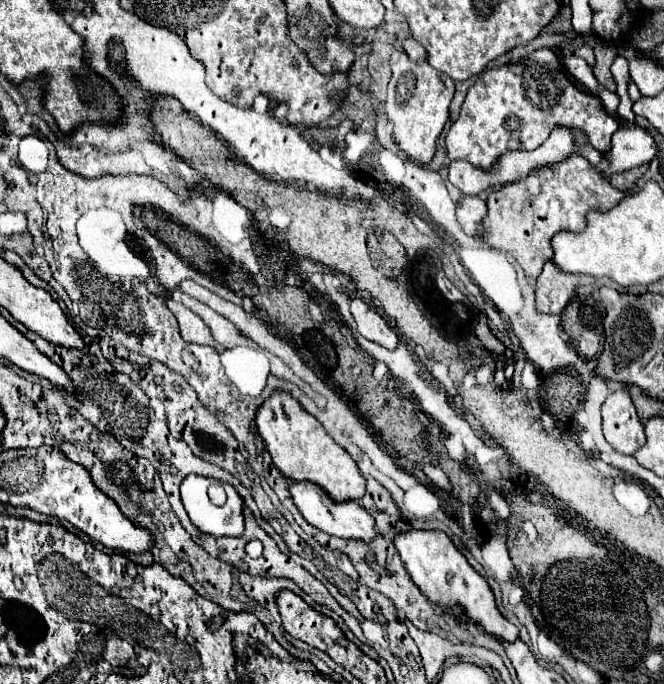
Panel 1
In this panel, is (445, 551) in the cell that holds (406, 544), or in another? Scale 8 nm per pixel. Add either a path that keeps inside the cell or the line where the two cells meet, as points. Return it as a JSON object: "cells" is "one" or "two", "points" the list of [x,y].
{"cells":"one","points":[[426,552]]}

